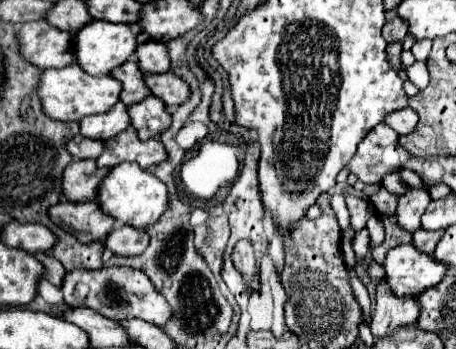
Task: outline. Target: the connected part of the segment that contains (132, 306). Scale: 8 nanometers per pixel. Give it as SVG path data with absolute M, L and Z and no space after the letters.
M103 266L95 272L87 270L71 270L63 278L63 298L71 308L81 308L87 306L99 314L103 314L109 320L121 322L121 320L131 320L131 318L141 318L147 320L155 326L167 324L171 318L171 306L167 300L163 300L163 294L157 292L157 288L151 284L145 272L139 272L135 268L127 266Z

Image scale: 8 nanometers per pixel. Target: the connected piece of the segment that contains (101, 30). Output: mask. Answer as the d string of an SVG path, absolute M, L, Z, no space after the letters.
M93 20L85 24L73 40L77 64L91 76L103 76L109 74L119 64L125 64L137 48L137 32L129 24L111 24L107 20Z

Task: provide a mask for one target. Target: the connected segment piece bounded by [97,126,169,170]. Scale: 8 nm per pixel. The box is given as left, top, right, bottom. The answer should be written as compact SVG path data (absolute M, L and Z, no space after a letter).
M127 128L109 142L105 142L105 152L99 156L97 164L113 168L121 162L137 162L143 170L149 170L169 158L161 140L151 138L147 142L139 140L135 128Z

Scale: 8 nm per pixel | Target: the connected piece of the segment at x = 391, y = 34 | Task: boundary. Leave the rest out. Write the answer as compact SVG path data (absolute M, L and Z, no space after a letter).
M391 14L383 26L383 38L387 42L403 42L407 30L409 30L409 22L399 18L397 14Z

